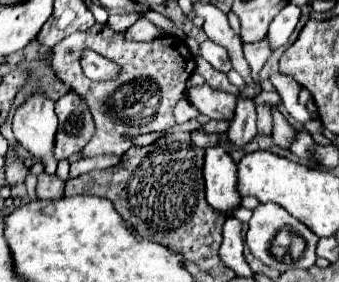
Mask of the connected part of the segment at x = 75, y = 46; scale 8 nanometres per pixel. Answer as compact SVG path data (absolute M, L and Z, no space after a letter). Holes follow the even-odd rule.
M94 24L84 32L74 32L54 46L54 70L56 74L76 90L90 112L114 112L114 130L102 126L96 130L94 138L82 148L82 158L94 158L100 154L122 156L132 144L124 136L138 136L154 130L170 130L174 122L174 106L180 94L186 90L186 80L192 76L196 64L190 56L190 74L186 58L178 52L178 40L174 36L162 36L152 42L134 42L124 36L124 32L112 30L108 24ZM92 48L122 66L122 72L114 80L92 82L84 76L80 66L80 50Z

